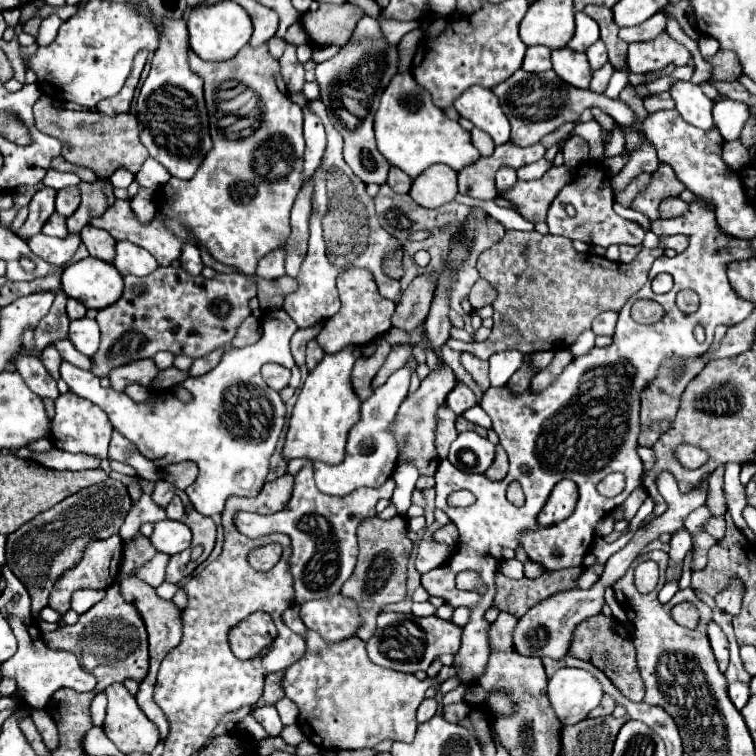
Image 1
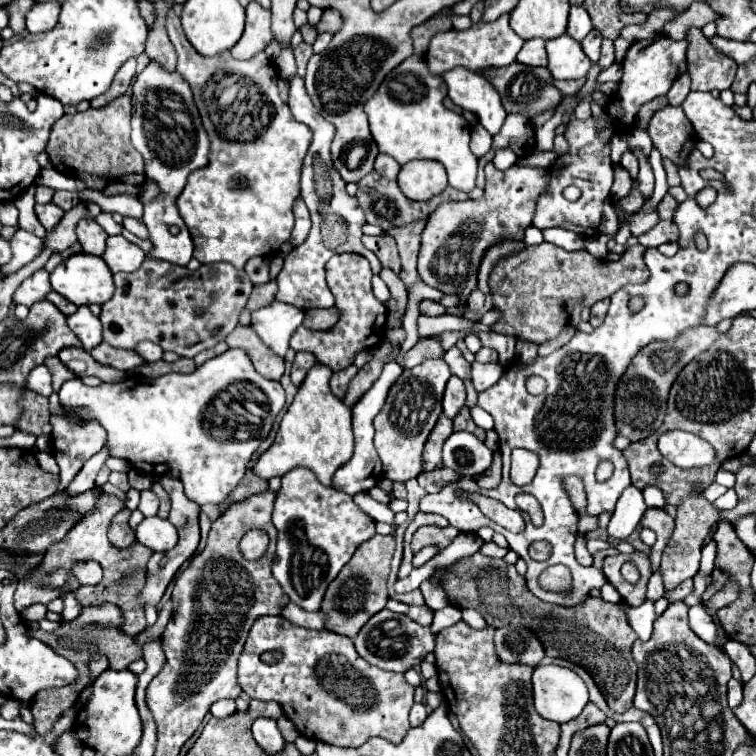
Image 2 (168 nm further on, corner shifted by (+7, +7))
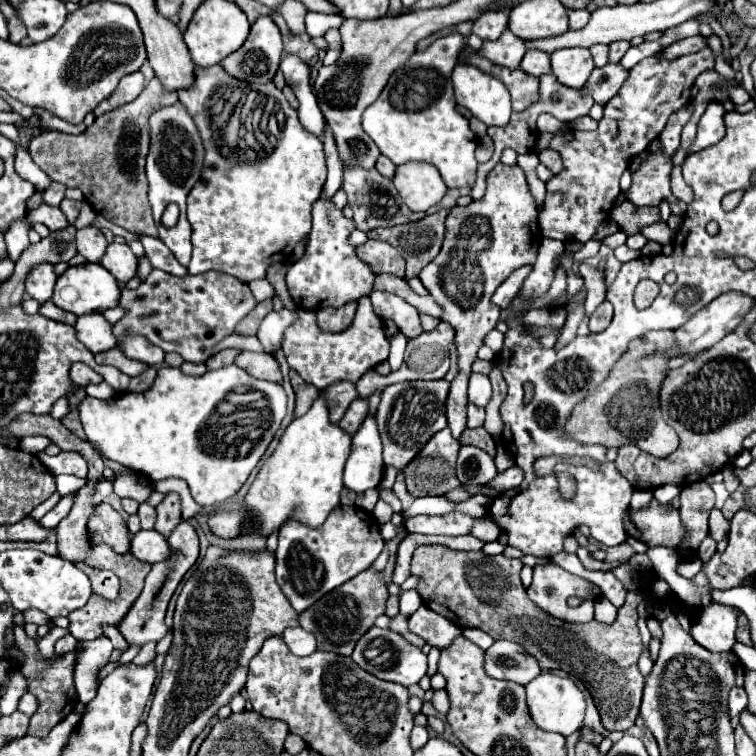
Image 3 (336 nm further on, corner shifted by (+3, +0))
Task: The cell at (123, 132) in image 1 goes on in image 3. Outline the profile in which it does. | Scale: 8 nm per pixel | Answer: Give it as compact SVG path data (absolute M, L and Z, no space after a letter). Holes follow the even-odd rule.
M154 78L136 100L102 114L84 134L40 134L31 139L28 151L34 162L54 182L60 182L66 188L80 188L96 214L102 214L106 220L126 228L132 234L158 238L150 212L148 180L144 170L150 146L148 118L156 110L176 102L178 94L164 94L164 90L160 90L160 82Z

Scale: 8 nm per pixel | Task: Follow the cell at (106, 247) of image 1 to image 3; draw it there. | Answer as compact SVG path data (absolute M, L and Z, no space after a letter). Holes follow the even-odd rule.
M86 226L76 232L76 246L78 246L78 254L82 254L88 262L100 262L108 242L98 228Z

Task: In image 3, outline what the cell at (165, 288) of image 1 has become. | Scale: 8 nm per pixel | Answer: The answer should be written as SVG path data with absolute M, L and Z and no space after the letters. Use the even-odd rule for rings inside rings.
M152 270L138 290L122 288L120 304L128 308L128 314L114 324L116 338L130 330L146 336L164 352L178 352L186 362L206 362L216 342L234 332L234 326L256 306L256 300L248 284L230 274L172 276L162 270Z

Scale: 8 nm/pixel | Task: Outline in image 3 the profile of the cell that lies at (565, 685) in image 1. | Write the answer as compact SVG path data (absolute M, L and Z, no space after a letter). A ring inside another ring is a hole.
M540 672L530 684L526 684L526 702L532 714L532 720L540 730L570 736L572 732L582 728L586 702L576 682L566 676L556 676L554 672Z

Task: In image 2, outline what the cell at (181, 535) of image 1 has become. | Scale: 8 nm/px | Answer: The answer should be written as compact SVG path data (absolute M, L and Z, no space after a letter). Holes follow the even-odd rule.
M148 517L136 527L136 539L152 551L168 551L176 545L178 531L168 519Z

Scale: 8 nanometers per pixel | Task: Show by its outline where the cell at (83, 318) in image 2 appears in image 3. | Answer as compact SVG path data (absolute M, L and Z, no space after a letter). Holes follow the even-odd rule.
M98 312L80 316L76 322L76 334L90 352L98 354L116 346L116 336L112 334L112 324Z

